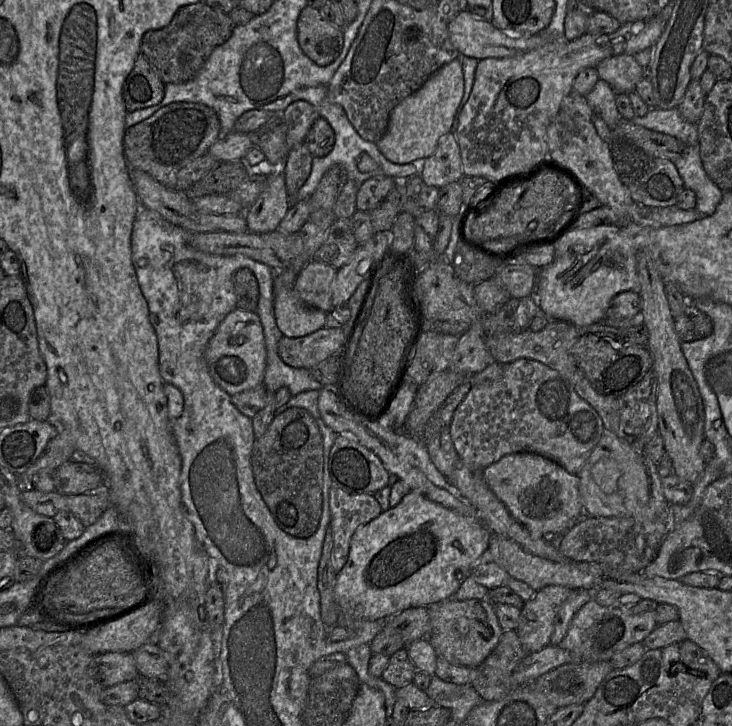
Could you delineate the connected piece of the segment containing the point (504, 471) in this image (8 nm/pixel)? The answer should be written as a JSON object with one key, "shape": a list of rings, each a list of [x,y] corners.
{"shape":[[[528,452],[505,455],[483,470],[483,478],[533,538],[550,537],[558,542],[558,536],[564,535],[582,519],[578,476],[544,456]]]}

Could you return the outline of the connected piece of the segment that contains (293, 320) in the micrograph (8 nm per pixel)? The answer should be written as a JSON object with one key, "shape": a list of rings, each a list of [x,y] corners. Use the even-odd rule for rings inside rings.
{"shape":[[[294,270],[275,271],[273,309],[277,327],[283,336],[298,338],[309,335],[325,327],[326,313],[307,306],[295,290],[295,279],[299,272]]]}

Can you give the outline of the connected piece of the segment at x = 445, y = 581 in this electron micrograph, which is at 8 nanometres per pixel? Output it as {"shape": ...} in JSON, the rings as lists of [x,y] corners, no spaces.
{"shape":[[[410,491],[395,507],[358,527],[353,534],[348,559],[336,575],[334,595],[340,607],[337,625],[345,626],[348,619],[384,622],[405,609],[428,607],[451,598],[487,550],[490,536],[491,531],[477,519],[445,508],[418,491]]]}

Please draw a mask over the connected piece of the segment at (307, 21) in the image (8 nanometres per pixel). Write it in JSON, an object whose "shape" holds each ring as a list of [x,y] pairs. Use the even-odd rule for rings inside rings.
{"shape":[[[306,5],[297,19],[297,40],[308,58],[326,66],[341,52],[343,29],[323,19],[318,9]]]}

